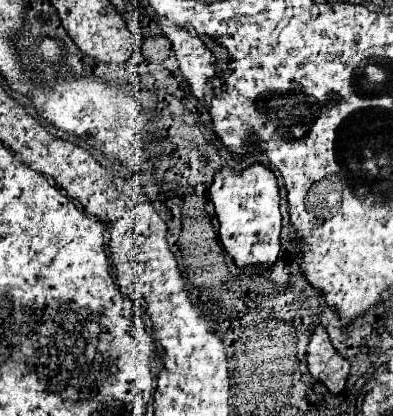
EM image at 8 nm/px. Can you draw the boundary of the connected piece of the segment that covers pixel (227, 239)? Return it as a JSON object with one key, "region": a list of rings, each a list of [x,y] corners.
{"region":[[[261,164],[247,168],[243,172],[219,170],[211,184],[211,202],[215,206],[215,214],[219,220],[219,240],[229,256],[235,260],[239,270],[255,266],[255,268],[271,268],[279,256],[279,232],[281,232],[281,212],[279,212],[279,188],[273,172]]]}

